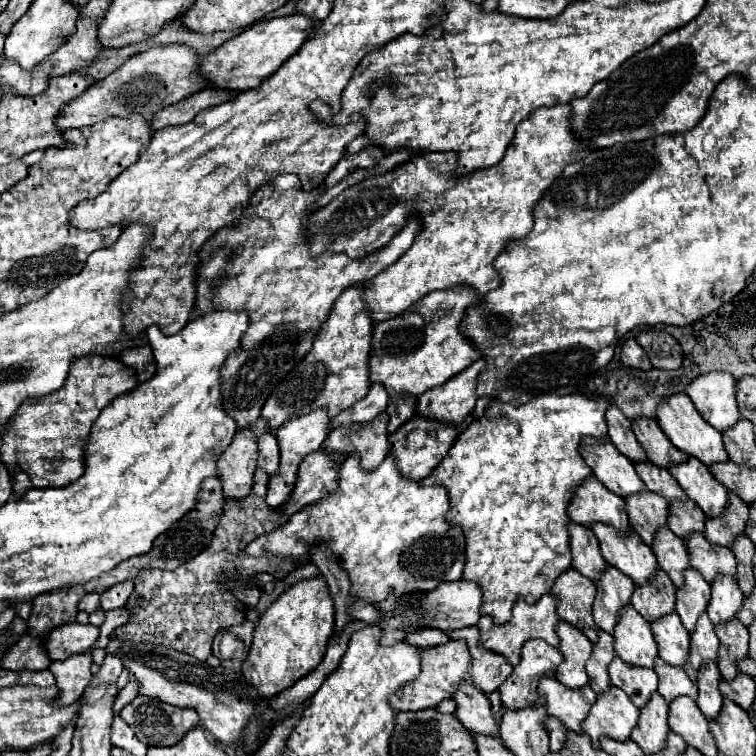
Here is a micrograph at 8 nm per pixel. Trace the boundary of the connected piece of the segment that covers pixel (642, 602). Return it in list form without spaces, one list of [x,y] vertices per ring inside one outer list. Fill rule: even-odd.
[[[657,572],[657,576],[649,580],[649,584],[643,584],[641,588],[635,586],[631,606],[647,622],[671,614],[675,610],[675,586],[669,576],[665,576],[665,572]]]

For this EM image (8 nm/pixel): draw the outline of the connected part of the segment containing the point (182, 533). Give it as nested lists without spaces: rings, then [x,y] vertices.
[[[209,478],[201,484],[201,496],[197,498],[197,504],[193,510],[189,510],[179,522],[175,522],[169,530],[165,530],[155,542],[149,554],[145,556],[137,556],[131,562],[127,562],[127,566],[131,564],[135,570],[141,568],[161,568],[161,570],[175,570],[181,564],[189,562],[191,558],[195,558],[199,552],[203,552],[207,548],[207,544],[211,542],[213,530],[217,528],[217,522],[223,514],[223,492],[221,492],[221,482],[217,478]]]

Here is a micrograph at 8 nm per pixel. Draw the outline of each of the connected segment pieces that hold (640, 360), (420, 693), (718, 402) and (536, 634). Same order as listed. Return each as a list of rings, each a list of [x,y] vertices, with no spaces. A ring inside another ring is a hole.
[[[625,340],[623,348],[621,348],[621,362],[629,368],[639,368],[639,370],[651,370],[651,362],[649,356],[645,354],[645,350],[635,342],[635,340]]]
[[[449,640],[441,646],[421,648],[421,674],[411,682],[403,684],[393,698],[389,696],[389,704],[395,712],[399,710],[421,710],[421,708],[435,708],[441,700],[451,698],[451,694],[459,688],[465,672],[471,666],[471,656],[467,650],[465,640]]]
[[[711,372],[697,376],[685,390],[699,414],[717,430],[727,430],[739,420],[735,400],[735,380],[727,372]]]
[[[545,594],[537,600],[537,604],[529,606],[527,608],[527,616],[521,618],[521,620],[511,620],[503,626],[493,626],[493,620],[491,616],[481,616],[479,622],[477,622],[477,628],[479,628],[479,640],[481,640],[481,646],[485,650],[491,650],[491,652],[499,652],[501,656],[505,656],[505,660],[509,660],[511,666],[517,666],[519,664],[519,654],[521,654],[521,646],[523,642],[527,642],[529,638],[541,638],[545,640],[547,644],[551,646],[557,646],[559,644],[559,638],[555,634],[555,626],[559,622],[559,616],[557,616],[557,600],[551,596],[551,594]]]

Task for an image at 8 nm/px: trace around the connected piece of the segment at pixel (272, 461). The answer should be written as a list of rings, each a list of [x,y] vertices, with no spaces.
[[[265,432],[257,438],[257,446],[259,446],[259,458],[257,458],[257,466],[263,468],[269,476],[277,474],[277,464],[279,464],[279,446],[277,446],[277,438],[271,436],[271,432]]]

